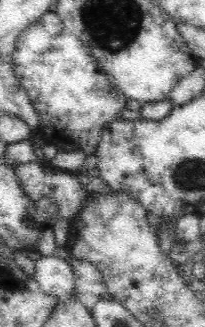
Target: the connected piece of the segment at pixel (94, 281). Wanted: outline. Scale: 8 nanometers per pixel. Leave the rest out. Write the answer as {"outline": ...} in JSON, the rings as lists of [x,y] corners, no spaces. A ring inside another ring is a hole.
{"outline":[[[57,246],[54,254],[71,264],[76,286],[76,293],[89,293],[95,297],[103,297],[106,295],[105,282],[102,273],[92,264],[80,259],[73,259],[69,250],[63,246]]]}

